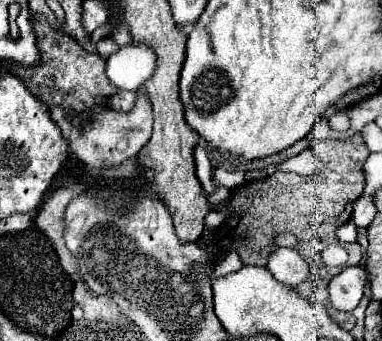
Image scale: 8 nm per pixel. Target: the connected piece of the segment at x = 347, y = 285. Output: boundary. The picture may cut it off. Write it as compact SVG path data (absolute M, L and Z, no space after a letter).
M347 267L329 283L329 301L339 311L353 311L365 287L365 269L363 267Z

